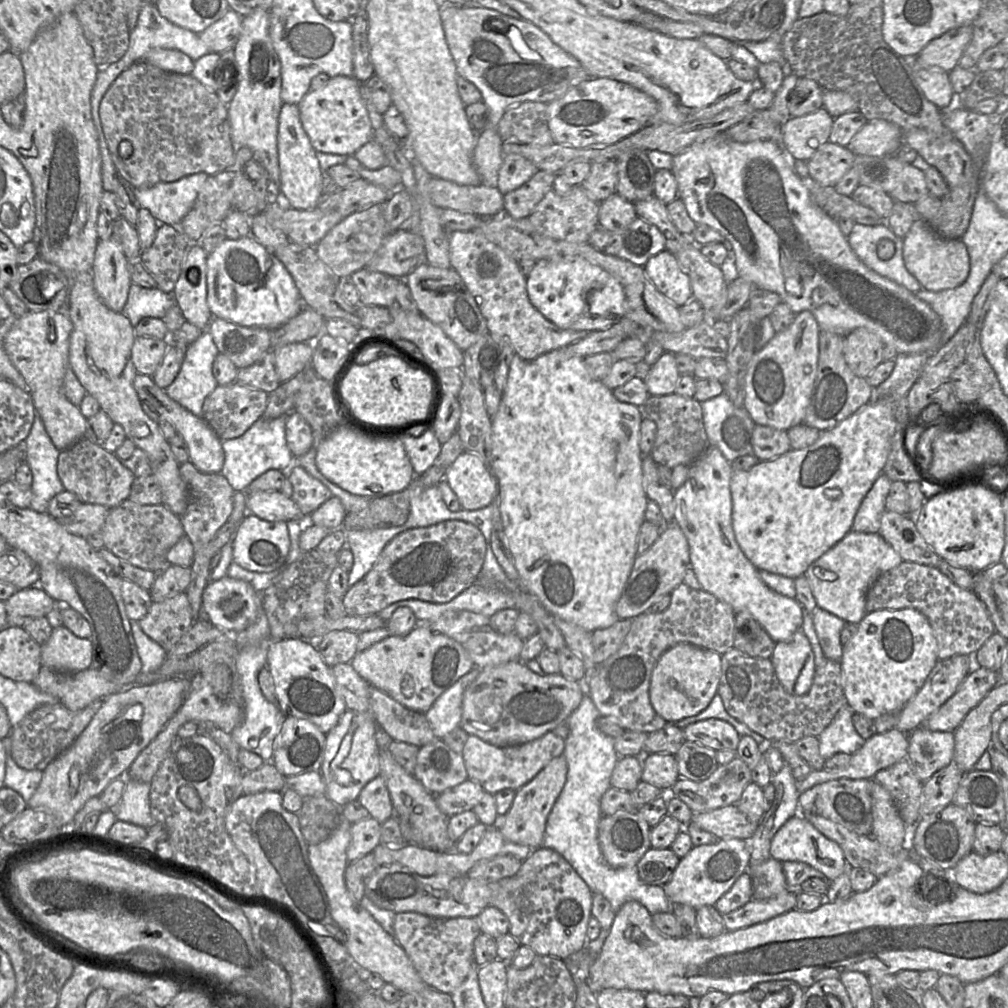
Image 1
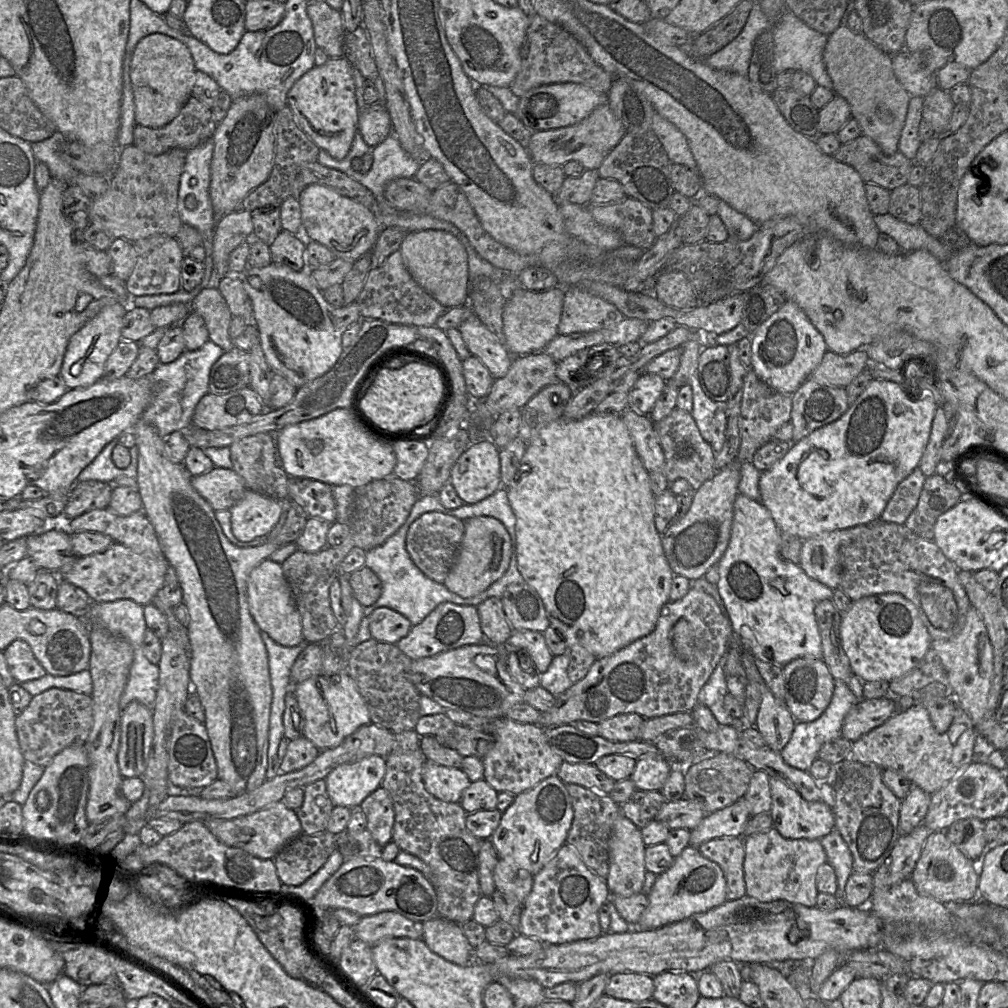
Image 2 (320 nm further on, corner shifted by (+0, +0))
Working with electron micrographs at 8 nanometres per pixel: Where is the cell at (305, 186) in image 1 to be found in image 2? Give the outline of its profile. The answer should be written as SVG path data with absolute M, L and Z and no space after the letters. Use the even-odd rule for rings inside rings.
M320 184L305 186L297 199L303 237L326 246L336 258L352 263L372 251L382 226L377 216L363 205Z

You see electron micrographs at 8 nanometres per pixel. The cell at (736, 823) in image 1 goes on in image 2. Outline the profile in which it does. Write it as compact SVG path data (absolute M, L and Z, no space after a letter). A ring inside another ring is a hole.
M683 798L678 801L666 801L655 817L669 829L693 830L705 818L707 813L691 800Z

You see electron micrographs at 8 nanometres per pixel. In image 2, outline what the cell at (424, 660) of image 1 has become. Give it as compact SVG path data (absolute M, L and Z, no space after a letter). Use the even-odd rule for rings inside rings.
M451 602L439 604L424 620L412 626L408 635L395 645L411 660L431 657L465 645L481 644L485 641L480 627L478 608L457 605Z

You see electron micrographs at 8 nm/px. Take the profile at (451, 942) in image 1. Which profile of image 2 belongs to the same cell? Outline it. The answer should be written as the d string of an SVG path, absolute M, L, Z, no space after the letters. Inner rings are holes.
M394 911L361 917L354 927L355 938L372 946L389 938L423 939L423 923Z

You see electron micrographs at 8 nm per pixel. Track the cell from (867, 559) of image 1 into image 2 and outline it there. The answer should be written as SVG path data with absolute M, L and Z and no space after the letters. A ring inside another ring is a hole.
M861 526L822 533L803 541L800 566L812 579L829 588L840 588L840 548L855 540Z

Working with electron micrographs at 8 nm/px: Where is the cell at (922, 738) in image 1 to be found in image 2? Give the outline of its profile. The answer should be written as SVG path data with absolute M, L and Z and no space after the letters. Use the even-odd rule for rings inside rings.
M911 784L907 797L902 801L900 809L900 836L910 834L923 823L928 812L931 795L916 785Z

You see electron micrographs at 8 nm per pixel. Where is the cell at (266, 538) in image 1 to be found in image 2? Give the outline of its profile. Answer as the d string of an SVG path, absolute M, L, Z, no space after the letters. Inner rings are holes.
M248 489L230 512L234 536L249 542L267 536L273 530L282 515L282 501Z

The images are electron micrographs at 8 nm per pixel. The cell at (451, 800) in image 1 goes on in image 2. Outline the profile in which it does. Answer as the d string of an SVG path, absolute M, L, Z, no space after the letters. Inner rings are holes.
M425 760L422 768L422 780L426 790L439 800L457 803L471 781L458 768L446 767Z

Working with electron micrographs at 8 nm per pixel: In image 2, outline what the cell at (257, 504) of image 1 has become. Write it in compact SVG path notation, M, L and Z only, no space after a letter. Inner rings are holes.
M213 467L202 475L193 476L191 481L194 489L214 511L230 510L248 490L243 479L233 469Z

